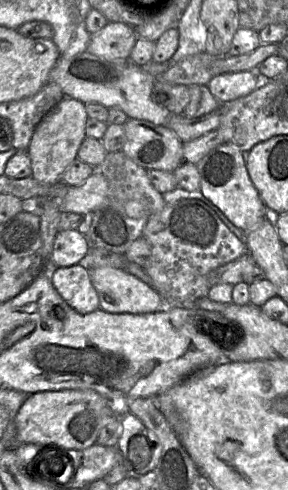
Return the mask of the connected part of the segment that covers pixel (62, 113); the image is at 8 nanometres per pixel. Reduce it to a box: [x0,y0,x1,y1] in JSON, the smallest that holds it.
[27,97,87,185]

